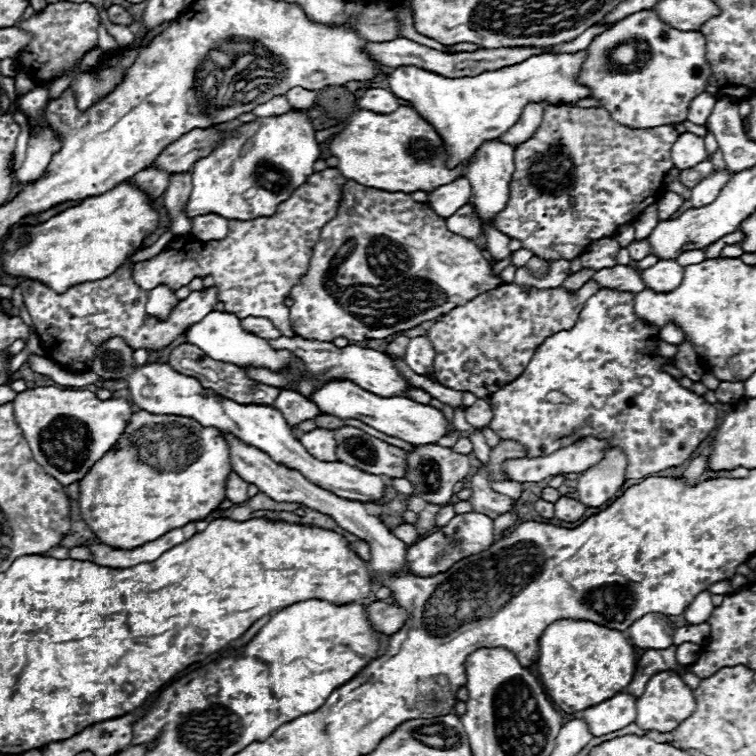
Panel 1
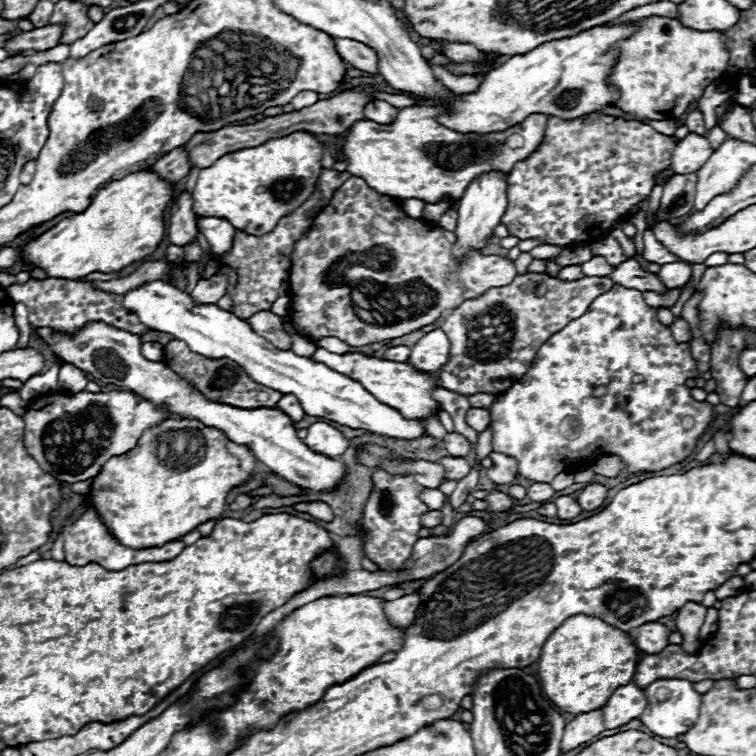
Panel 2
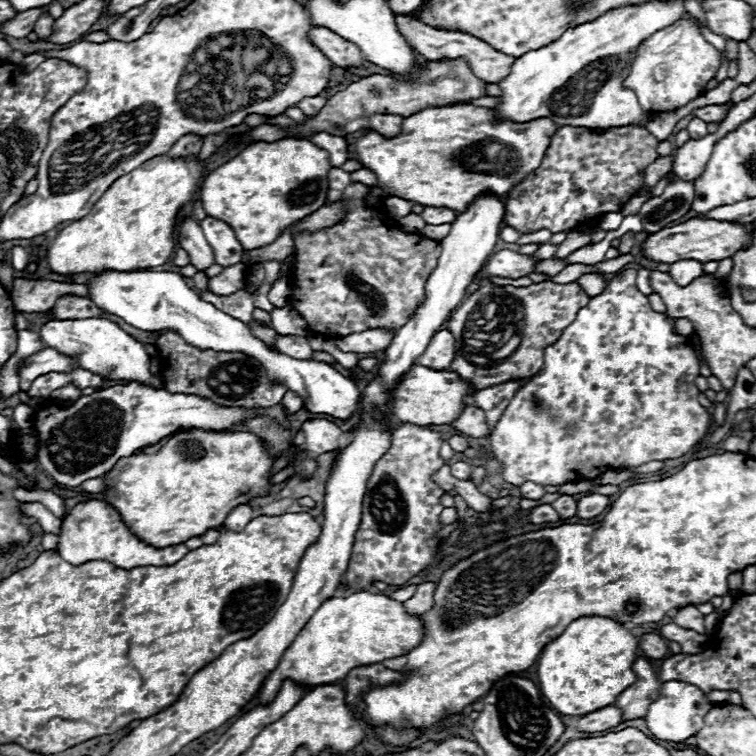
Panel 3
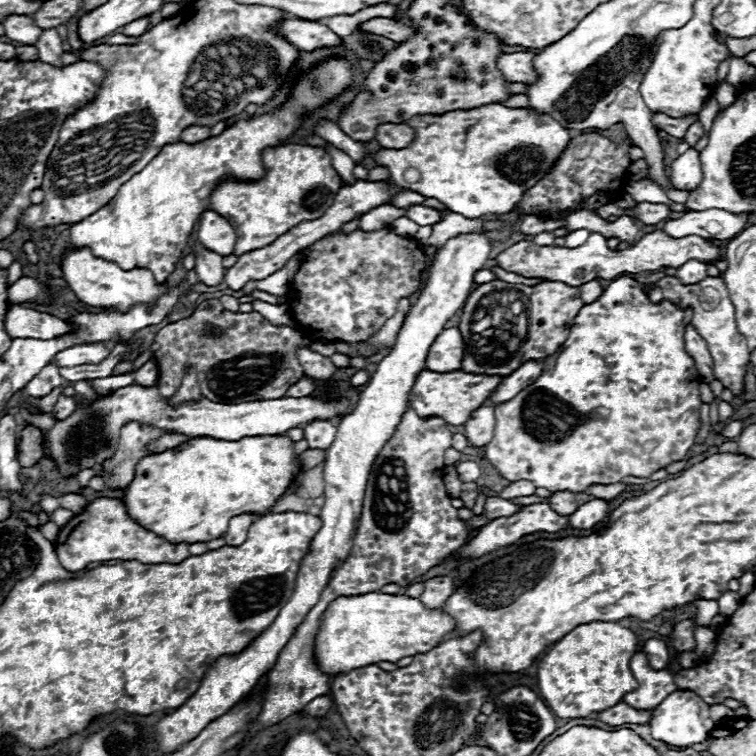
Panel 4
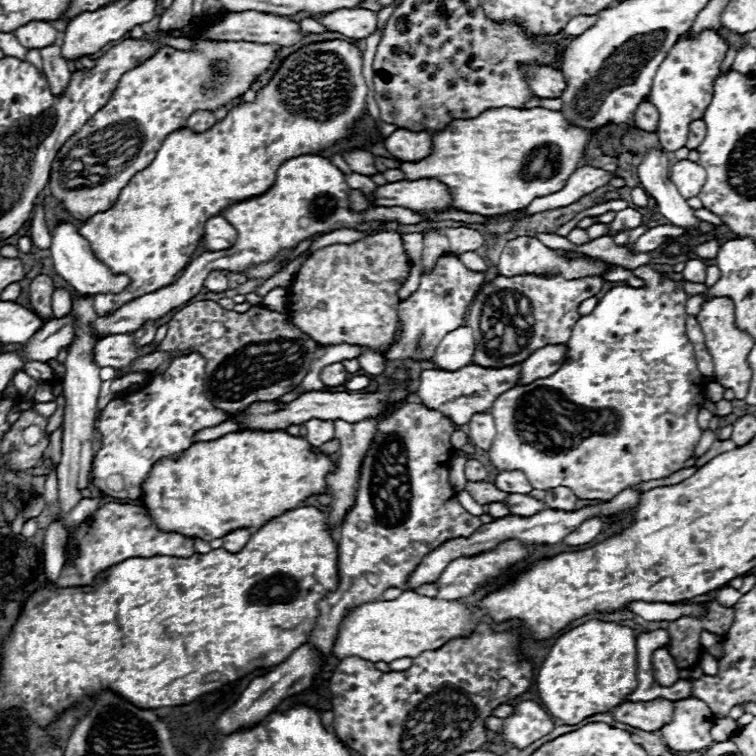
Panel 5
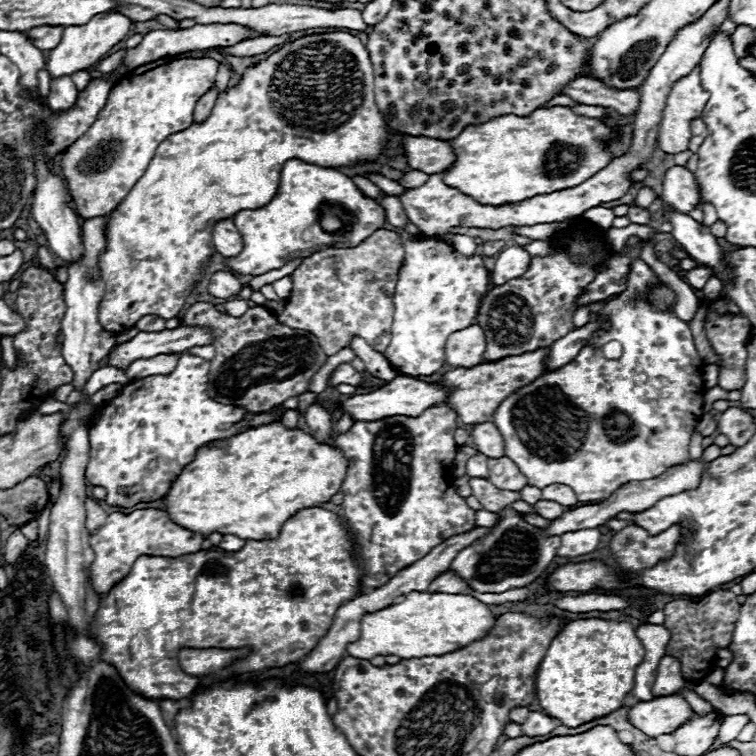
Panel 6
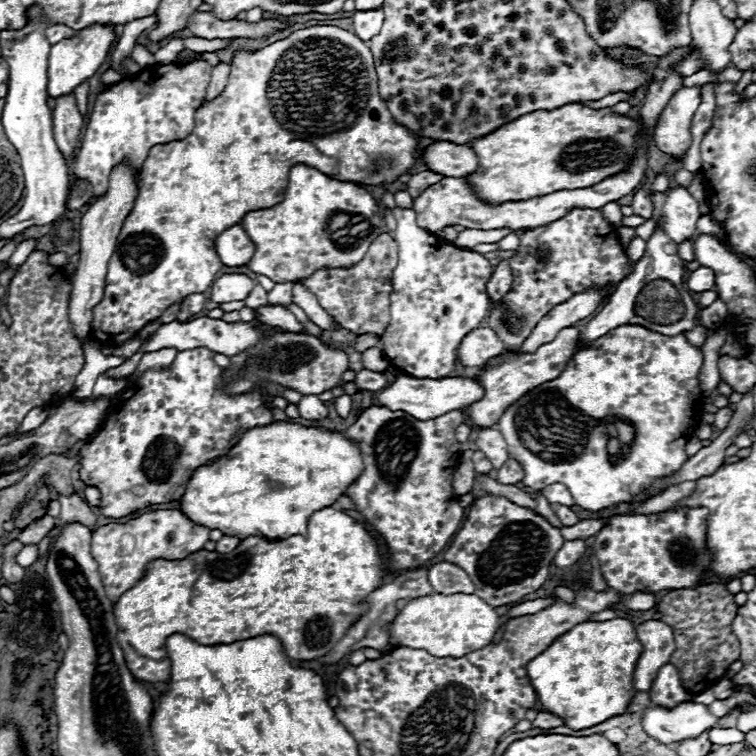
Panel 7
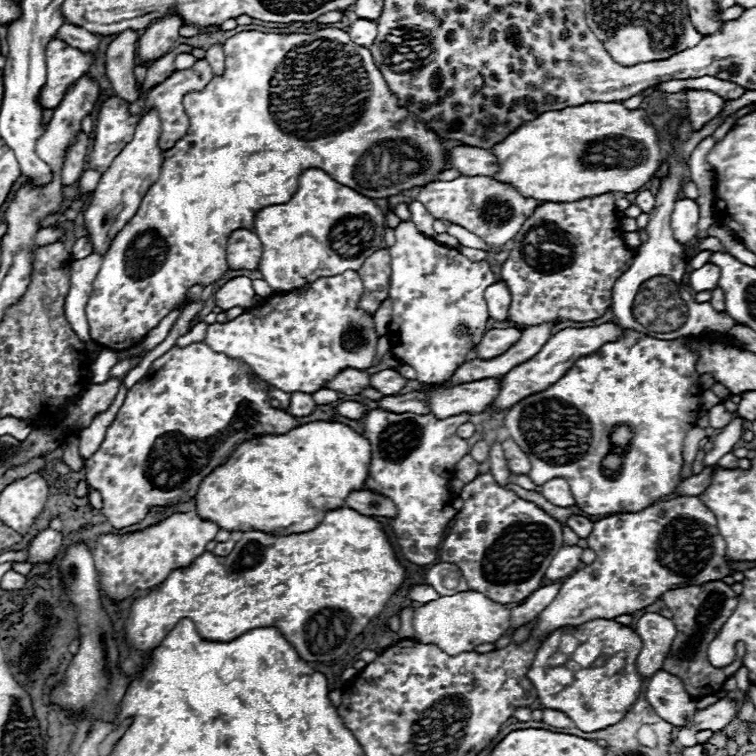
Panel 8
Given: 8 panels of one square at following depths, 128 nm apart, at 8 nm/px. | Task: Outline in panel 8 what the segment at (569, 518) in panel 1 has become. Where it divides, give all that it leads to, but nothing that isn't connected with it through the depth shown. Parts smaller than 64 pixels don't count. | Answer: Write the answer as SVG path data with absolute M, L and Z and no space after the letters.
M548 480L544 486L542 486L542 496L552 502L554 506L560 506L560 508L568 508L568 506L574 506L574 496L570 492L570 486L566 484L566 480Z

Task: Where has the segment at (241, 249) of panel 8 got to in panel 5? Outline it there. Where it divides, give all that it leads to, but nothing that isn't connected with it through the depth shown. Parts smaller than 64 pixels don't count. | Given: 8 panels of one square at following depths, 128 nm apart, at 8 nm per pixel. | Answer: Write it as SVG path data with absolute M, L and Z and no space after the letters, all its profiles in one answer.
M214 216L206 222L204 246L208 248L208 252L218 252L218 250L232 248L236 244L236 238L238 238L238 234L226 218Z

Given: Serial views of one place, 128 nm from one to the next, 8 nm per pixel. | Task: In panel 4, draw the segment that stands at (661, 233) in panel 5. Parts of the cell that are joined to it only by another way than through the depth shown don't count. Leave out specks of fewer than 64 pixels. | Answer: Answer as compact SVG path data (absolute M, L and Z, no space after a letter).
M702 210L686 212L678 220L668 220L662 226L662 232L672 238L684 236L702 236L708 240L730 240L746 224L748 214L730 214L726 210Z

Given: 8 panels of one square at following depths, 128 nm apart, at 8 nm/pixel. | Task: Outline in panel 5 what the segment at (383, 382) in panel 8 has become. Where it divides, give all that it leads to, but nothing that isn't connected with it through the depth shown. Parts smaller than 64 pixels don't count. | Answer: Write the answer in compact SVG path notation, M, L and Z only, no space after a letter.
M340 362L326 366L320 376L322 376L324 386L340 386L340 384L344 384L348 380L348 372Z

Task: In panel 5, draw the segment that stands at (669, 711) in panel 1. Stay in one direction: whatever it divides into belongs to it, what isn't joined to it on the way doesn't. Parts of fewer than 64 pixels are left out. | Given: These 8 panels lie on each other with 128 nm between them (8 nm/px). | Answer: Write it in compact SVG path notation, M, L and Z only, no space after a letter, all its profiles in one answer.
M692 696L674 702L674 720L660 732L674 752L698 752L714 742L710 736L714 722L710 708Z

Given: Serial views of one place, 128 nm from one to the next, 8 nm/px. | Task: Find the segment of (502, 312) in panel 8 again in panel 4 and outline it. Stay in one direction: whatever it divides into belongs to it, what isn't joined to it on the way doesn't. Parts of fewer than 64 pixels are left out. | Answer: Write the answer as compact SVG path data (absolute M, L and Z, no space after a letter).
M656 230L646 234L636 242L636 246L626 250L610 250L606 244L606 238L592 232L584 246L578 248L566 248L566 246L538 246L532 240L520 240L514 246L506 248L496 256L496 264L508 272L520 274L524 278L544 278L554 282L564 282L570 286L582 286L590 280L614 280L622 274L636 274L644 270L658 270L662 266L678 268L678 264L684 264L686 260L718 260L720 248L714 246L710 240L700 236L686 236L686 238L670 238L664 232Z

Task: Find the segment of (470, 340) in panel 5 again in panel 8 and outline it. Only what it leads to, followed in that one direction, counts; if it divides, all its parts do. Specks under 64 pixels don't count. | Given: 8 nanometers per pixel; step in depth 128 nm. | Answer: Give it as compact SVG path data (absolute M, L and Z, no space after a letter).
M502 328L502 330L488 330L480 344L476 346L478 358L490 360L494 356L500 356L502 352L506 352L508 348L512 348L518 340L522 338L522 330L516 328Z

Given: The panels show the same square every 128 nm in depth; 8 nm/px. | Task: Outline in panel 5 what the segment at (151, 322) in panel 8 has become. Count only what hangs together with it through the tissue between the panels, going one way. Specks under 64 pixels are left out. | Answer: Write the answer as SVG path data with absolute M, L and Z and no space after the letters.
M346 40L312 42L282 62L270 82L258 90L254 102L242 100L234 104L226 118L218 120L214 128L208 128L206 132L180 128L166 136L152 164L128 182L120 192L118 202L110 210L94 214L78 228L90 242L94 256L104 262L110 272L130 278L130 284L121 293L93 297L96 314L106 316L106 312L116 312L122 304L156 292L166 284L174 284L182 270L192 262L192 254L204 238L204 226L210 216L218 216L222 208L234 204L234 200L262 196L262 192L274 184L278 164L284 160L302 154L320 154L342 140L352 140L356 136L356 124L366 116L366 96L368 86L362 76L362 52Z

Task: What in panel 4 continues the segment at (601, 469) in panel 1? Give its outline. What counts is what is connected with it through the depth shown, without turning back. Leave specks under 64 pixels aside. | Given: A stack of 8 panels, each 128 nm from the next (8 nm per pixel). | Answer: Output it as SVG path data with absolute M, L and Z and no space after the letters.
M590 500L582 504L572 516L570 516L570 528L574 530L590 530L598 522L602 522L608 516L608 502L606 500Z

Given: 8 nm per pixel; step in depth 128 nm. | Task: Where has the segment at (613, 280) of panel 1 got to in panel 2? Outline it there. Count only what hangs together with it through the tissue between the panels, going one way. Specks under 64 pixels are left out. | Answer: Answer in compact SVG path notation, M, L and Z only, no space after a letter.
M628 258L626 262L618 264L614 268L614 272L610 274L610 278L614 280L614 284L622 284L626 288L636 288L640 292L646 292L646 290L662 292L662 294L668 292L668 288L660 282L660 278L652 272L642 270L642 266L634 258Z

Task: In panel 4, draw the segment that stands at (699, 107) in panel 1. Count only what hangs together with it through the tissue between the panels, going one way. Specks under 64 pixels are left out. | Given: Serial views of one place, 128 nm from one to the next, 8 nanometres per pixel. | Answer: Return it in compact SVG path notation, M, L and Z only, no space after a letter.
M696 120L694 124L690 124L690 128L686 130L686 136L682 140L688 142L690 146L696 146L702 138L704 138L704 126L702 126L700 120Z

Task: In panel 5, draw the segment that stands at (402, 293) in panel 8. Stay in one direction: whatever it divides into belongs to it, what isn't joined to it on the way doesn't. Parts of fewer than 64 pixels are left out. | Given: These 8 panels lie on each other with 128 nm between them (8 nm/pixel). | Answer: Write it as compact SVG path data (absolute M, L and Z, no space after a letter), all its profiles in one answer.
M444 254L436 260L434 268L420 276L420 286L414 294L410 294L406 300L400 300L398 304L398 320L402 322L402 336L400 340L388 350L388 360L400 360L400 362L422 362L432 360L434 350L442 336L452 332L454 328L464 326L464 318L468 314L470 302L478 294L478 290L484 286L484 272L468 270L458 256Z

